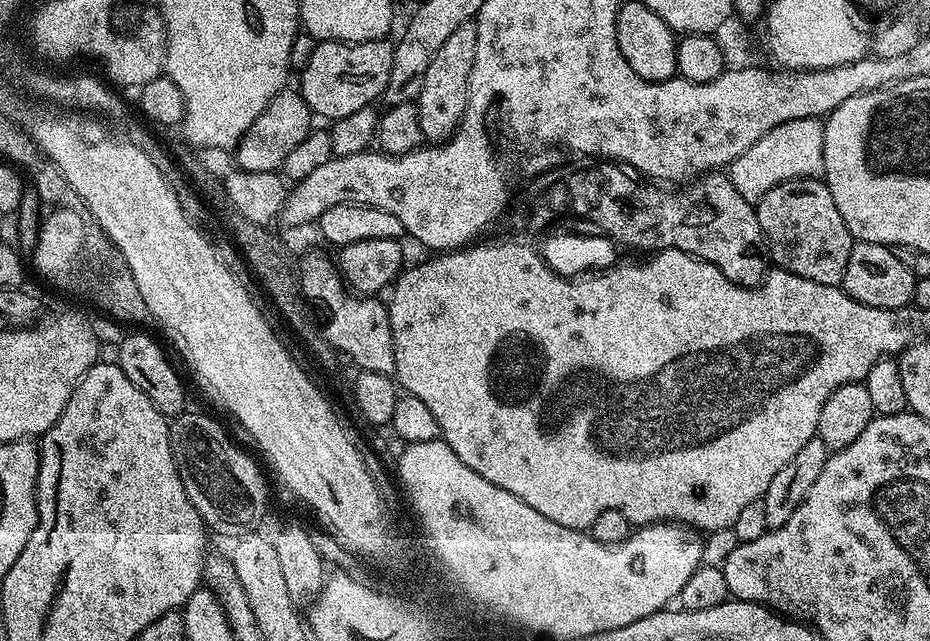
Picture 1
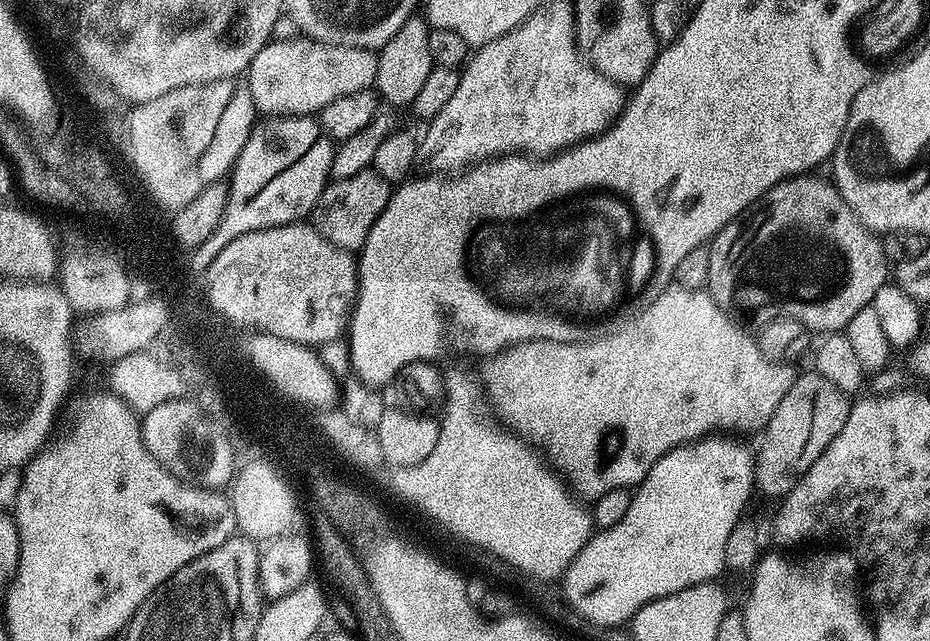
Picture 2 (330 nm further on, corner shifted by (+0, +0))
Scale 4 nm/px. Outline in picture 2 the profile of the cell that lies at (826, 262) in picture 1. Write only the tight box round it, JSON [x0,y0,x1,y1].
[706,174,890,334]

